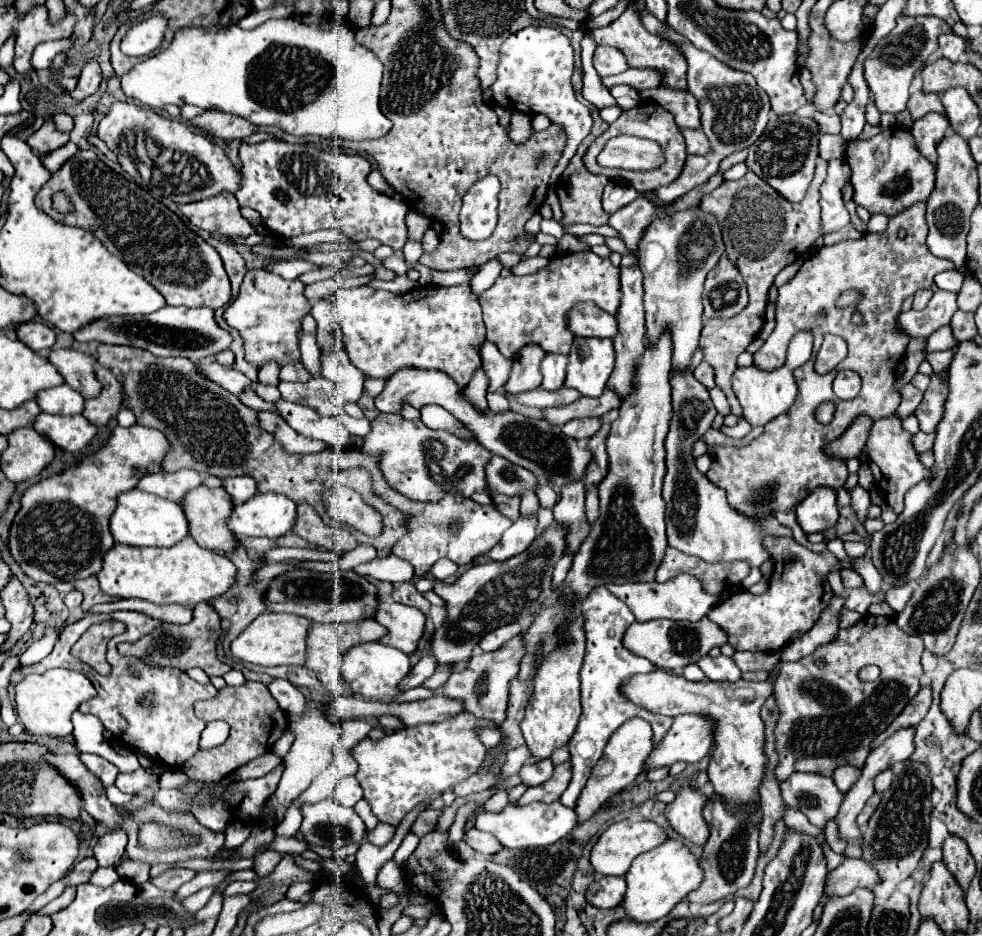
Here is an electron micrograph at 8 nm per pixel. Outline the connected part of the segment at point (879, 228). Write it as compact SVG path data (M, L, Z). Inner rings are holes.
M874 214L874 216L870 216L868 232L884 232L884 230L886 230L886 224L888 224L888 216L884 216L884 214Z

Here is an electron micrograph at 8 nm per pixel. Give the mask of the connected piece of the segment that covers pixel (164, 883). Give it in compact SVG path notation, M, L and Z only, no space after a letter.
M180 868L180 870L168 870L168 872L164 872L162 876L154 878L152 884L154 884L156 888L164 890L164 892L176 892L184 882L188 882L188 880L192 880L192 878L194 878L194 872L192 872L192 870Z

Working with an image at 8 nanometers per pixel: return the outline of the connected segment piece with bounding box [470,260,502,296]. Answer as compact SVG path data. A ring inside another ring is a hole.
M496 260L486 262L484 266L480 266L480 272L470 280L472 292L474 292L476 296L480 296L490 284L494 284L494 280L496 280L498 274L500 274L500 270L502 270L502 264L496 262Z

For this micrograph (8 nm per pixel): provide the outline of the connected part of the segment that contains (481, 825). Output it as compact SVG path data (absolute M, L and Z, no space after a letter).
M560 800L556 802L530 802L526 806L516 806L508 804L502 812L488 812L488 810L478 810L476 812L476 828L490 832L498 838L498 842L506 848L538 848L538 846L548 846L564 838L578 822L578 816L574 808L564 806Z

